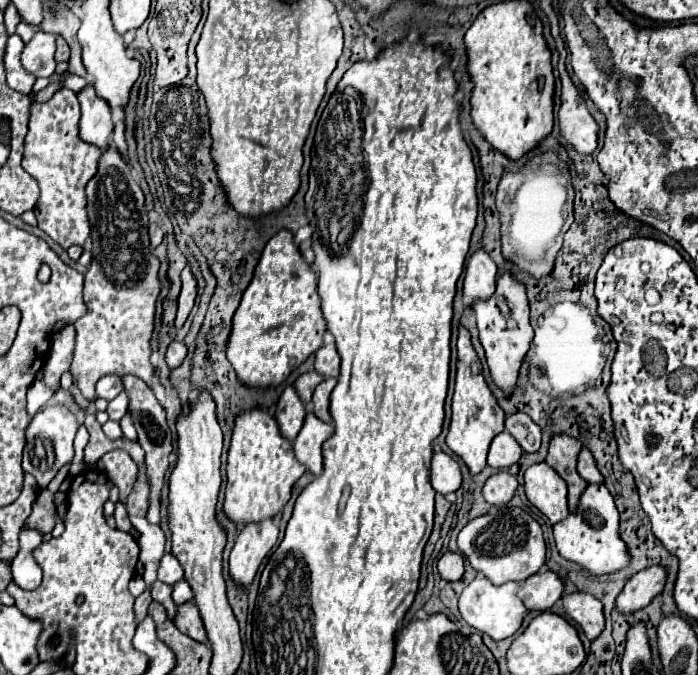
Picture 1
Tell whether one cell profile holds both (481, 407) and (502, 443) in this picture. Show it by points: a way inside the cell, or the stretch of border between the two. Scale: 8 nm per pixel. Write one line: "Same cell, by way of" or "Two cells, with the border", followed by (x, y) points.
Two cells, with the border (488, 465), (486, 459), (488, 456), (488, 451), (491, 442), (493, 441), (493, 438), (497, 436), (497, 434), (500, 434), (504, 431)

